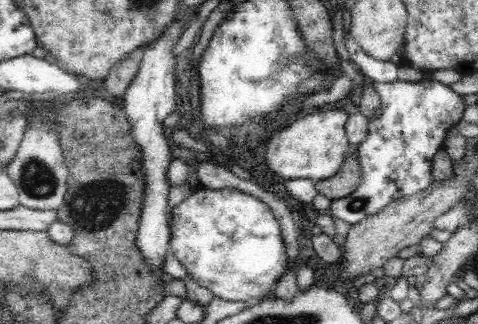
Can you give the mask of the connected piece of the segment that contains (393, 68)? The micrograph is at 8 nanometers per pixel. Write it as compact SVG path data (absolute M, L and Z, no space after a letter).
M351 30L345 34L345 46L349 52L349 60L357 66L357 70L371 82L375 84L389 84L395 82L399 76L399 66L401 64L389 64L389 62L375 62L375 58L369 58L353 38Z

